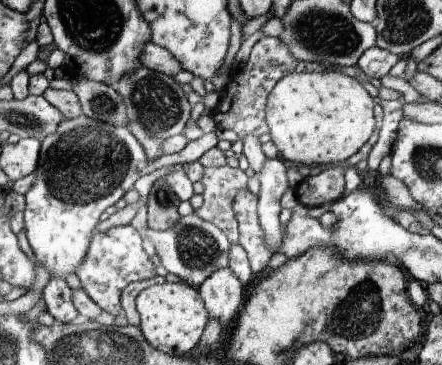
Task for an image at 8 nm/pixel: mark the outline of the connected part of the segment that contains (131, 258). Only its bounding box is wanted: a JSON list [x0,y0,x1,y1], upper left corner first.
[75,225,156,316]

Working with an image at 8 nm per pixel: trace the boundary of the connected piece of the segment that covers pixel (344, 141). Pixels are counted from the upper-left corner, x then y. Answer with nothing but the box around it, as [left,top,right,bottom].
[266,68,374,166]

